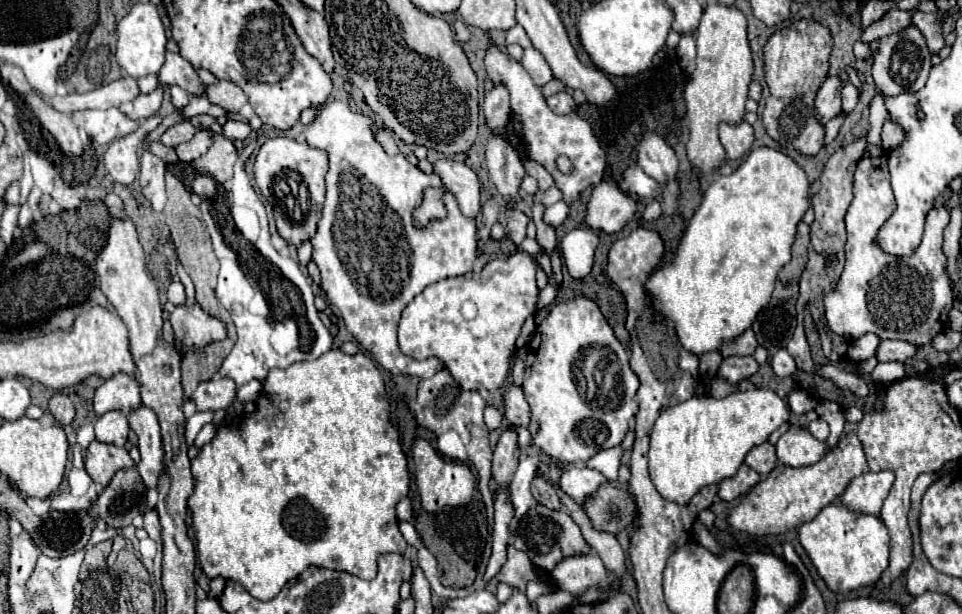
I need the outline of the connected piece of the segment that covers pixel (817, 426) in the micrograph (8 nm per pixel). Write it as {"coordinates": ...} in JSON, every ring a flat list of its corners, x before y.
{"coordinates":[[817,419,817,421,811,421,809,425,807,425,807,429,809,429,809,433,817,439,817,441,827,441,827,437,829,437,829,425,823,421,823,419]]}

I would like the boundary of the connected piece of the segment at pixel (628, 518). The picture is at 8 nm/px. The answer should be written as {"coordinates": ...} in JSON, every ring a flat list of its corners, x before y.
{"coordinates":[[605,483,605,487,599,487,597,495,587,501,585,513,589,515,593,527,617,535,635,521,637,507,625,489,617,489,613,483]]}

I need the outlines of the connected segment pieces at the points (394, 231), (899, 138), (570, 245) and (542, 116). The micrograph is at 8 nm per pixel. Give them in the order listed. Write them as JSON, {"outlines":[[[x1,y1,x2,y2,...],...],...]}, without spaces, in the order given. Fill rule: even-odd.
{"outlines":[[[329,99,321,105,319,115,305,129,307,143,313,147,321,147,329,153,329,171,325,175,327,195,321,219,317,223,317,231,311,237,313,245,313,261,321,271,321,289,327,295,329,303,333,303,345,321,347,331,357,339,357,343,367,349,373,359,385,367,387,371,399,375,417,375,417,377,433,377,439,365,427,365,415,361,401,353,397,345,397,323,401,311,413,301,417,293,425,287,437,283,445,277,465,275,473,269,477,259,477,225,475,219,465,217,453,195,443,193,443,203,447,215,443,219,435,219,425,227,413,225,413,211,423,203,423,193,427,187,441,187,441,179,431,173,423,173,419,167,407,163,405,155,387,155,381,143,375,139,379,123,363,113,355,113,349,109,349,103]],[[887,119,885,123,883,123,883,129,881,129,881,141,883,141,883,149,887,149,887,151,893,151,895,147,899,147,903,141,905,141,905,131,901,129,901,125,899,123,895,123,895,121,891,121,891,119]],[[581,227,575,231,569,231,561,241,561,255,565,259,565,265,569,269,569,275,575,279,581,279,591,273,593,265,593,251,597,247,599,239,593,229]],[[489,45,489,51,485,55,485,69,487,69,487,77,497,85,503,83,509,87,509,95,511,95,511,109,519,115,521,123,523,123,523,143,527,145,527,155,541,163,553,177,555,177,555,185,563,191,563,201,567,205,571,205,573,201,579,199,579,195,591,187,594,183,599,183,603,179,605,167,607,167,607,153,601,147,597,135,593,133,591,125,581,119,577,113,569,113,569,115,557,115,553,113,553,109,547,105,541,87,537,87,533,83,533,79,529,77,529,73,521,67,521,63,513,61,507,57,507,53,501,53,497,47],[559,155,567,155,575,167,575,171,571,175,563,175,559,173,555,159]]]}

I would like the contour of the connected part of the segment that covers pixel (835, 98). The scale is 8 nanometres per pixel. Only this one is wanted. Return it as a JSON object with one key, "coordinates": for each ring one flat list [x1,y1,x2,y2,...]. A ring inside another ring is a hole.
{"coordinates":[[837,75,827,77,827,81,821,85,815,105,823,123,827,123,833,115,841,111,841,89,843,89,843,83,841,83,841,77]]}

